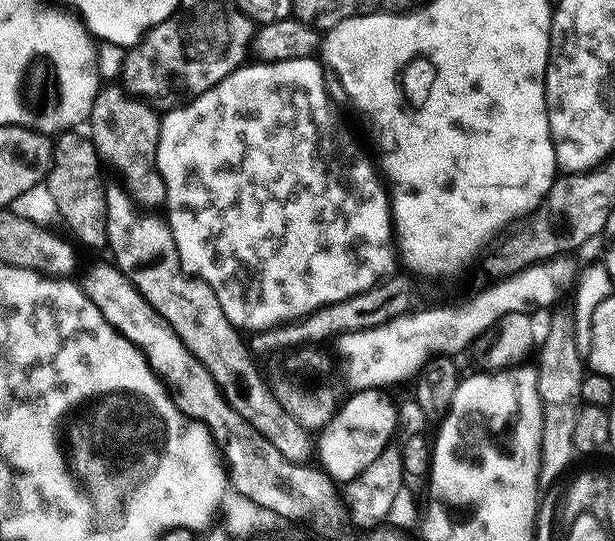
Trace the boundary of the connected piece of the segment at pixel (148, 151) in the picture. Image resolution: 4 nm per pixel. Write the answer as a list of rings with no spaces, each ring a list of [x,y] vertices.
[[[114,84],[107,90],[106,87],[99,89],[88,115],[88,137],[97,148],[99,159],[122,177],[121,185],[131,202],[150,212],[157,211],[154,210],[157,206],[167,205],[166,185],[158,171],[158,141],[162,127],[159,115],[154,114],[157,114],[155,107],[127,94],[121,85]]]

